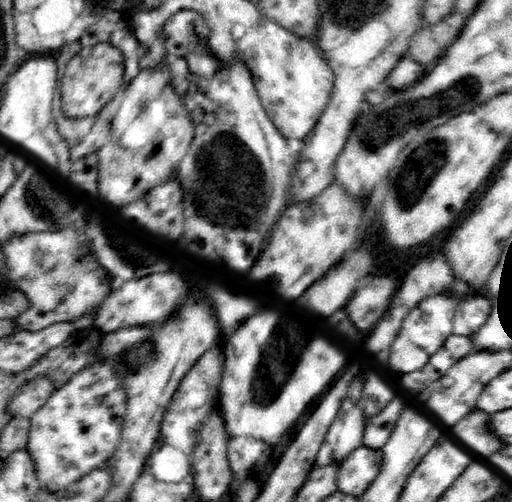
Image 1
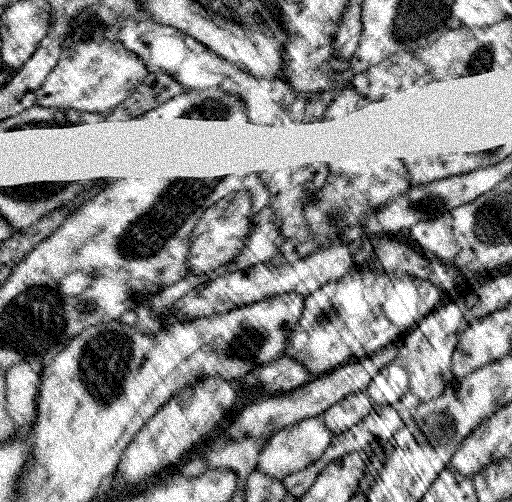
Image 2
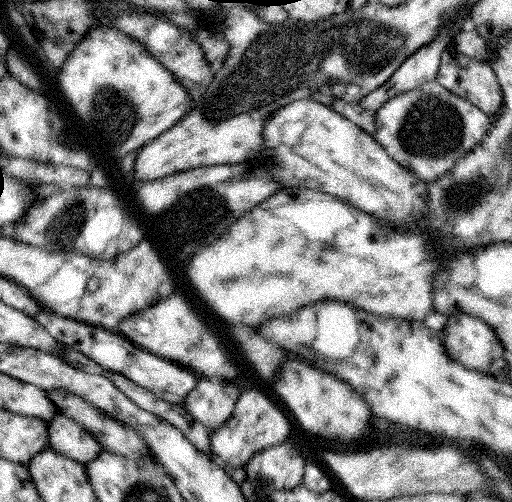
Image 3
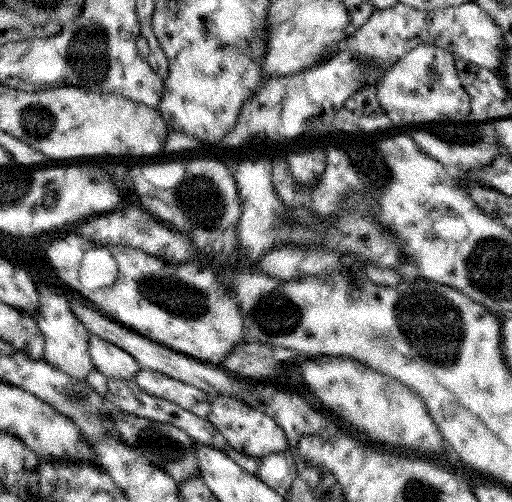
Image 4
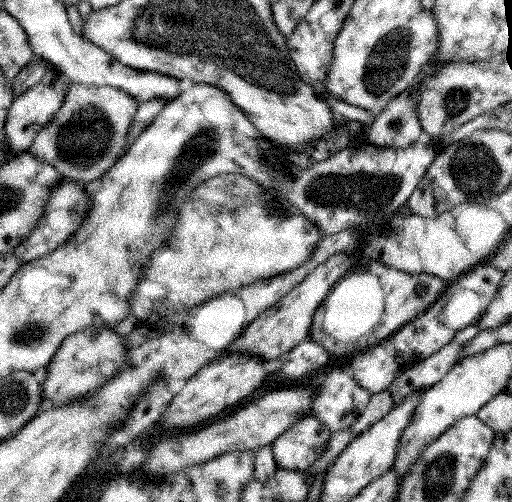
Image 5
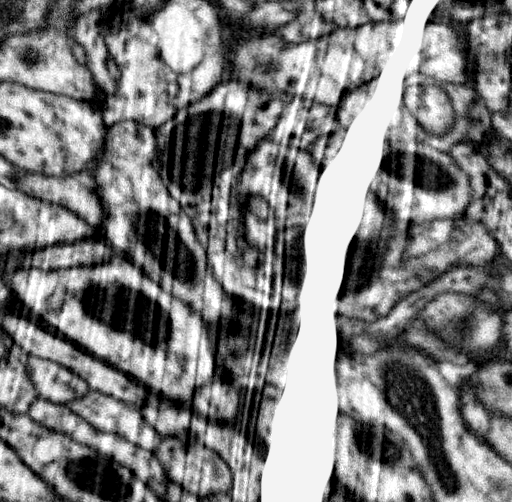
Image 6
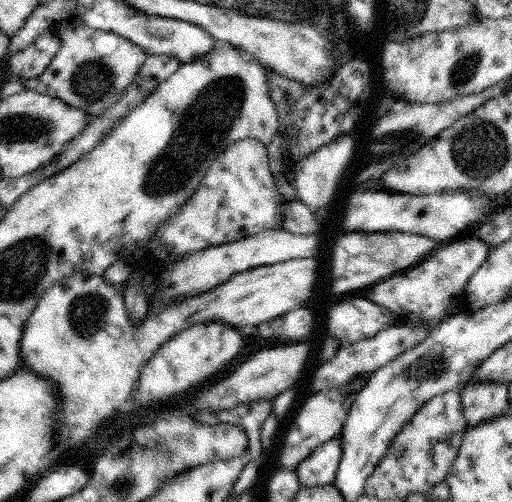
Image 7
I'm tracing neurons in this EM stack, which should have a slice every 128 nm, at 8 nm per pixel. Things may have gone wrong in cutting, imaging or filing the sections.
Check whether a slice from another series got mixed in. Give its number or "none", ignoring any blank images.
none

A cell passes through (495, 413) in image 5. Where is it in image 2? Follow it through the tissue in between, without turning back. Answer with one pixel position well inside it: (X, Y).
(500, 481)

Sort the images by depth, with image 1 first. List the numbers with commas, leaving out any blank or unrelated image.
1, 6, 4, 2, 7, 5, 3

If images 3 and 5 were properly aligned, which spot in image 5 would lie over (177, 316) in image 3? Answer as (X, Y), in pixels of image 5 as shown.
(394, 280)

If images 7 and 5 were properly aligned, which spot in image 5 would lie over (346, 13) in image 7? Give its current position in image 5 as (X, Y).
(303, 68)

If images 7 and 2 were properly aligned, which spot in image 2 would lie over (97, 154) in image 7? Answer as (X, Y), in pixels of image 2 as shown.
(82, 215)

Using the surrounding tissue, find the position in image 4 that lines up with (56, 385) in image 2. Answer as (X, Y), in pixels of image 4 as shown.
(489, 332)

